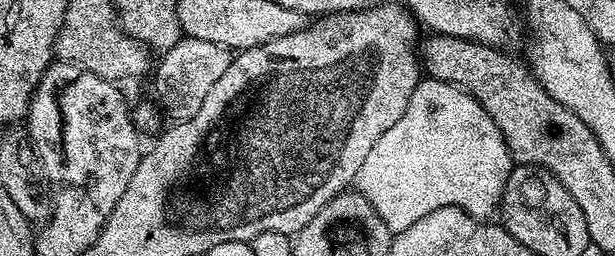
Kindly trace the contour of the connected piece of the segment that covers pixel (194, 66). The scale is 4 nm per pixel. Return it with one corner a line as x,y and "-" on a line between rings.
182,36
181,40
175,43
175,47
160,54
158,61
161,62
158,65
156,62
151,73
153,89
157,92
155,101
160,112
173,123
186,121
195,116
199,107
203,107
203,99
207,99
211,87
215,87
216,81
223,76
223,71
227,71
234,56
234,50
219,43
207,43
204,39

